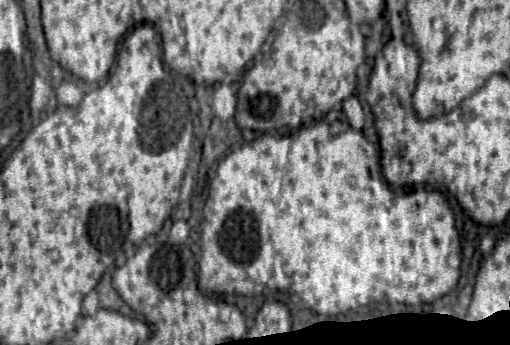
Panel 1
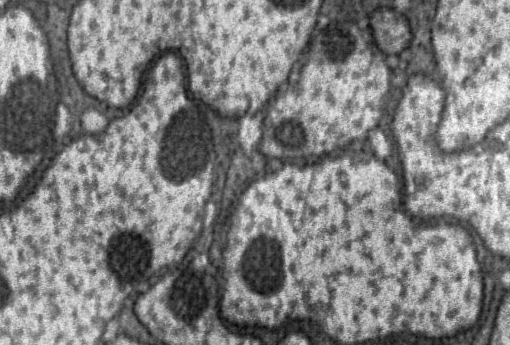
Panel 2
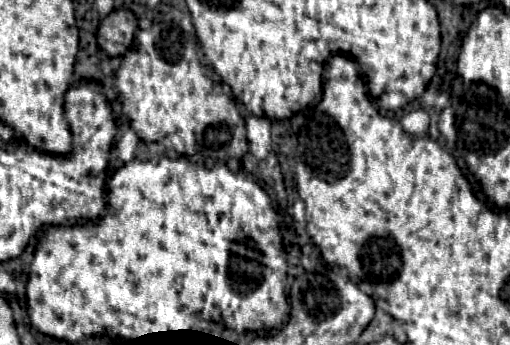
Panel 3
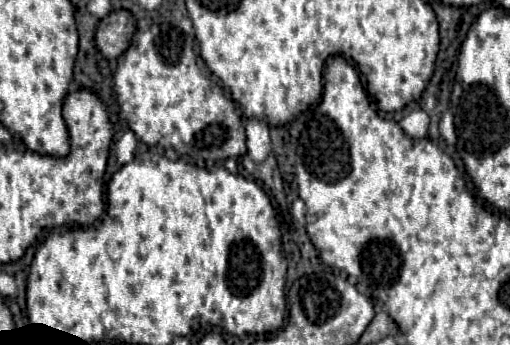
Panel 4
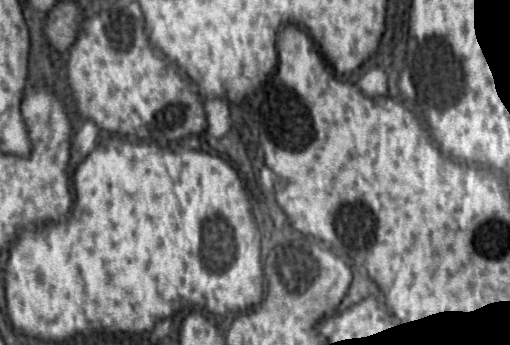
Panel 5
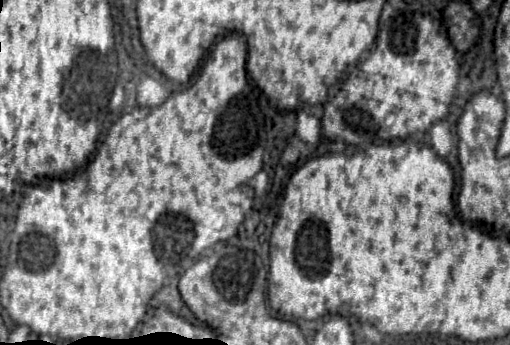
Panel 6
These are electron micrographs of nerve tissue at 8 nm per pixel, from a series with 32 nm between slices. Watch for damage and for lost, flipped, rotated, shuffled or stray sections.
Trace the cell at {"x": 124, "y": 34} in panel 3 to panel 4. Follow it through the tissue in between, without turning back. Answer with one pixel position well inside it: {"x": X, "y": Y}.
{"x": 112, "y": 35}

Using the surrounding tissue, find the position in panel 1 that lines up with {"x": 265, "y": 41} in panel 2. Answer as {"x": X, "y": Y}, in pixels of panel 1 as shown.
{"x": 240, "y": 13}

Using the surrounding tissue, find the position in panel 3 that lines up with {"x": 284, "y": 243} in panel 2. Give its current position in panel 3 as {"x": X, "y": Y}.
{"x": 225, "y": 243}

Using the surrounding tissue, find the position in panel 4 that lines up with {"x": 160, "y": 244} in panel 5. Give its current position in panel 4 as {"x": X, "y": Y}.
{"x": 185, "y": 263}

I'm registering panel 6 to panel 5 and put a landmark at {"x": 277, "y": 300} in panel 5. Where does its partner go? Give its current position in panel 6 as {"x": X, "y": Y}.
{"x": 253, "y": 305}

